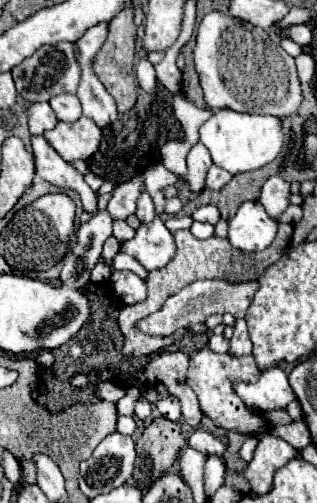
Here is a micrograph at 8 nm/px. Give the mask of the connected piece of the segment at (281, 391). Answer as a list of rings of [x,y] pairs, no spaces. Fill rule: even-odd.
[[[281,368],[265,370],[257,382],[233,382],[235,394],[243,400],[243,404],[255,412],[269,410],[285,410],[289,402],[295,400],[295,394],[289,386],[287,374]]]

